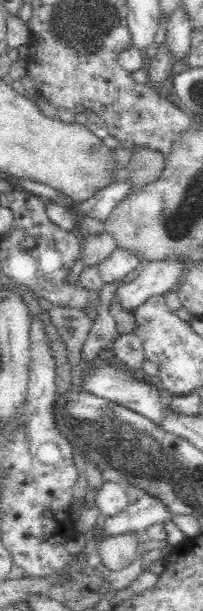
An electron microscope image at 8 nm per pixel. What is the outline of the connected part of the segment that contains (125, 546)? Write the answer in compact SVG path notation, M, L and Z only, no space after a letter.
M135 533L107 536L97 546L101 557L100 564L103 564L111 572L121 572L136 557Z

